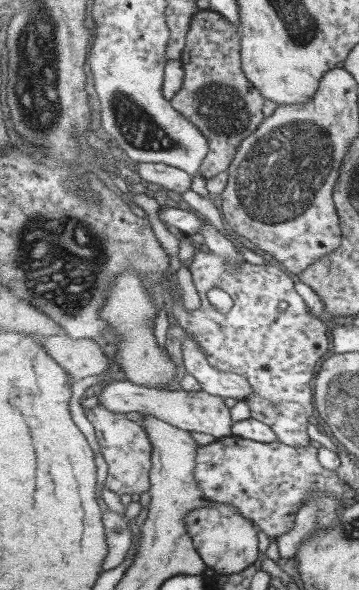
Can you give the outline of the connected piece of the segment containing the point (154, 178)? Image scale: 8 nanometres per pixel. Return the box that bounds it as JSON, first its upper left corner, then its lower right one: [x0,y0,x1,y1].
[130,162,194,194]

